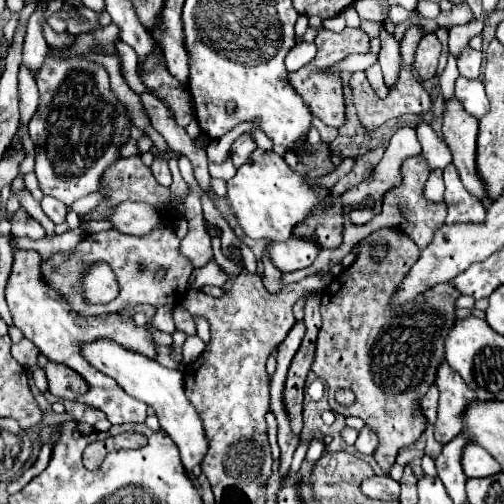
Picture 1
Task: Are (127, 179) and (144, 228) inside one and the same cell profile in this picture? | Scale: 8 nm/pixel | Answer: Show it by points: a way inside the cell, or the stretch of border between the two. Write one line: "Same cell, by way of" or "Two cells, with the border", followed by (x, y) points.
Two cells, with the border (108, 219), (108, 216), (111, 216), (112, 208), (127, 201), (148, 203), (153, 207), (163, 210)

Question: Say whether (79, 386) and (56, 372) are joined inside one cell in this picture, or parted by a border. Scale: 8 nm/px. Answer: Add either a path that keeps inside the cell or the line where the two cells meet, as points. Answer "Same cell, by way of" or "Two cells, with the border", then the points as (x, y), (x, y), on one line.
Same cell, by way of (67, 378)

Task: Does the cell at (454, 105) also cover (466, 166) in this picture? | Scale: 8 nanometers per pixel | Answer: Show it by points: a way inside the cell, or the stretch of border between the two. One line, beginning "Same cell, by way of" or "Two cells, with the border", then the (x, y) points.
Same cell, by way of (456, 136)

